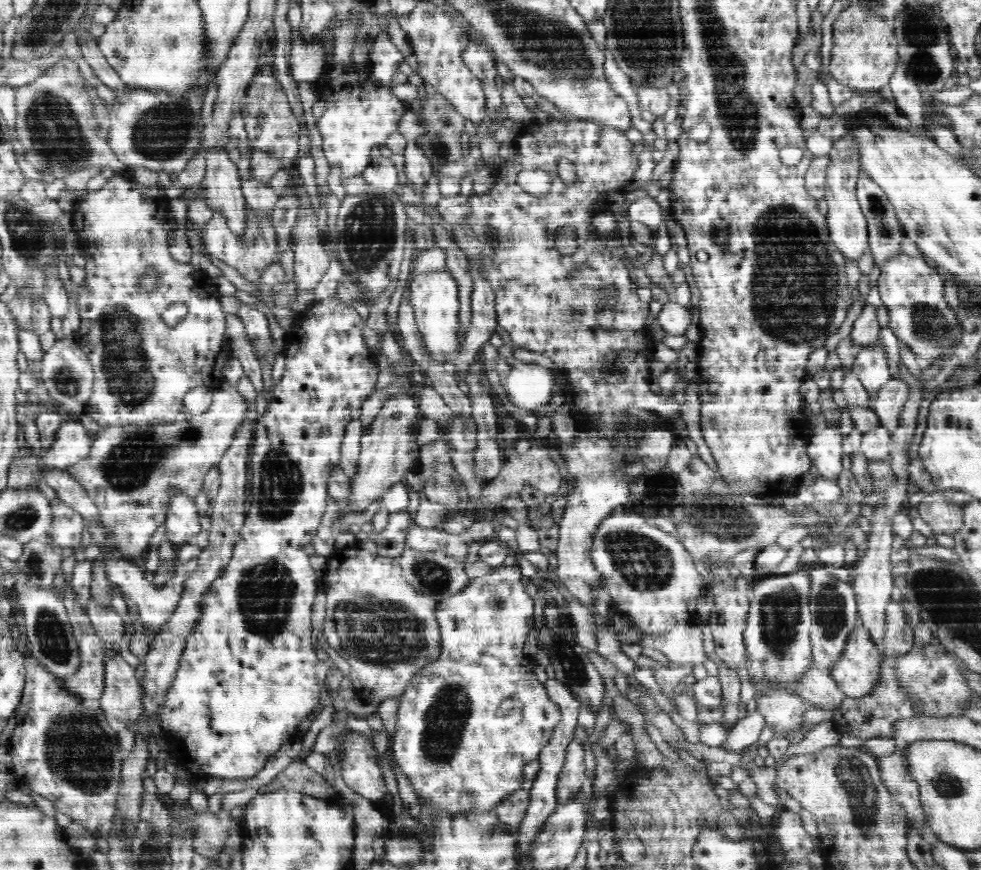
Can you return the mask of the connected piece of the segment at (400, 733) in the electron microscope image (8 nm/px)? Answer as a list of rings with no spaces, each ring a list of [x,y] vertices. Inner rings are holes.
[[[518,564],[513,566],[499,566],[491,574],[485,574],[472,579],[466,588],[460,592],[446,597],[446,600],[438,603],[435,610],[435,619],[439,624],[441,634],[442,652],[436,662],[430,663],[421,673],[410,680],[404,693],[399,699],[399,709],[397,713],[397,724],[393,737],[393,752],[397,766],[408,777],[412,789],[420,797],[430,797],[429,804],[434,808],[445,809],[445,812],[470,812],[471,809],[477,809],[478,812],[488,812],[495,809],[500,802],[506,800],[512,793],[522,789],[524,780],[524,766],[528,762],[534,762],[540,756],[542,748],[548,744],[553,728],[556,728],[561,720],[561,710],[556,703],[550,699],[545,688],[545,684],[537,680],[535,669],[537,666],[526,664],[526,655],[523,652],[526,644],[526,636],[532,630],[534,625],[534,601],[532,598],[525,597],[526,589],[522,584],[522,573]]]

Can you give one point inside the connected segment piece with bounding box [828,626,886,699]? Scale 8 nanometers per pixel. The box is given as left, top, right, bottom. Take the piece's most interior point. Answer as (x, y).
(858, 671)

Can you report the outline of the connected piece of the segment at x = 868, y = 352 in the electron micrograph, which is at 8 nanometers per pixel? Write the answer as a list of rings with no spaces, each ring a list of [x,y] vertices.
[[[880,345],[863,347],[856,355],[851,368],[871,395],[880,390],[891,377],[886,351]]]

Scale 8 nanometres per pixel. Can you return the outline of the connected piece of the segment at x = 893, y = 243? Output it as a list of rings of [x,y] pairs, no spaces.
[[[860,171],[856,189],[859,206],[866,218],[872,262],[881,269],[886,260],[902,254],[906,235],[884,190],[866,175],[866,171]]]

